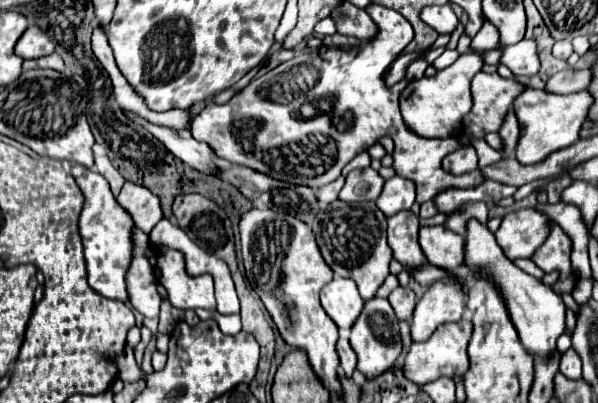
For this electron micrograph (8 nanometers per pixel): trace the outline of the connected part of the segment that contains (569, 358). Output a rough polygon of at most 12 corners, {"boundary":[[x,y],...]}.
{"boundary":[[574,349],[560,357],[560,373],[582,377],[582,361]]}

